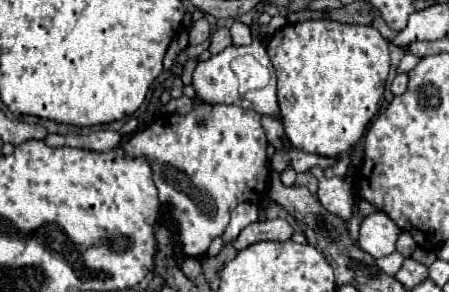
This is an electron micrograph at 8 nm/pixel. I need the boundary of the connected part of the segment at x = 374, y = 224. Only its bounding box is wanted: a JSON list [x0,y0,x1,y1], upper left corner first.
[359,211,401,259]

